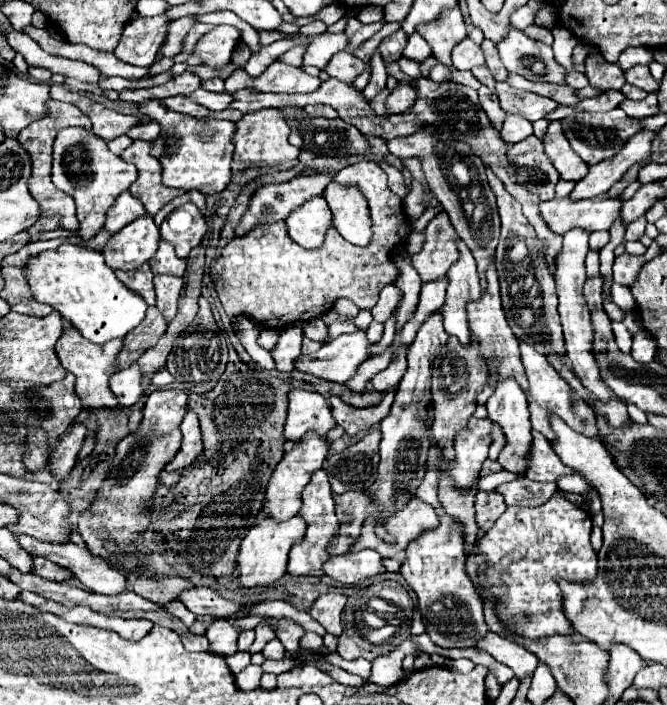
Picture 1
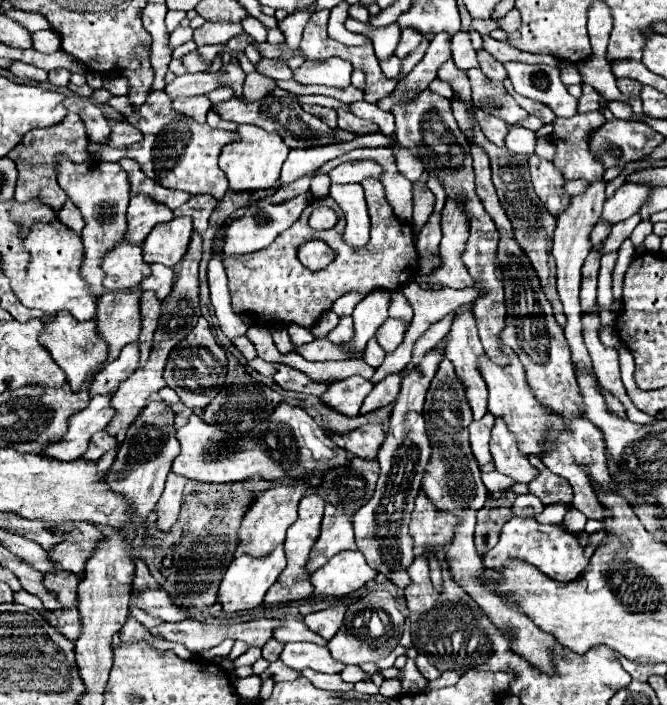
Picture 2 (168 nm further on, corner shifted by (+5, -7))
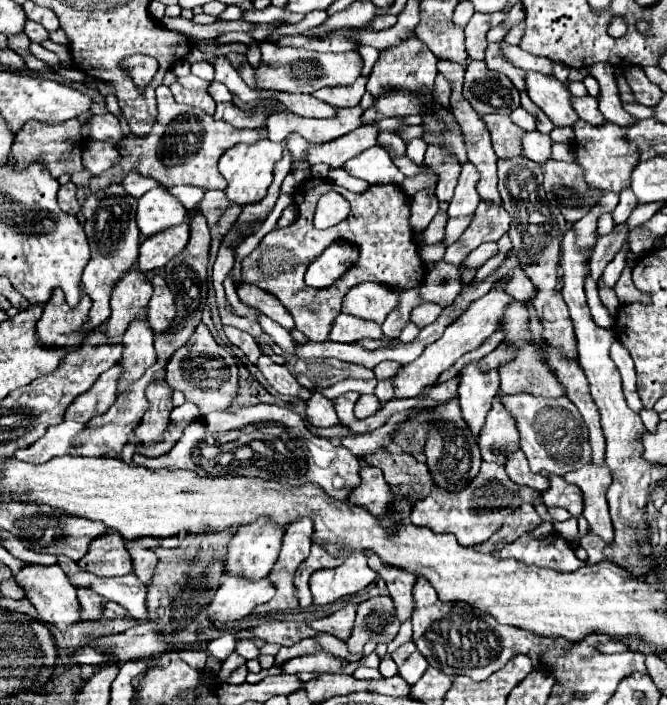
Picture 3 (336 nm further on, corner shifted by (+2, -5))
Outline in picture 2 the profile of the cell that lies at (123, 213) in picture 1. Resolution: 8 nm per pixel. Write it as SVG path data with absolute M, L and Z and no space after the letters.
M132 196L130 198L130 206L128 206L128 230L124 240L140 244L156 224L160 222L168 222L170 218L174 218L170 208L164 208L162 204L156 204L152 200L148 200L148 196Z

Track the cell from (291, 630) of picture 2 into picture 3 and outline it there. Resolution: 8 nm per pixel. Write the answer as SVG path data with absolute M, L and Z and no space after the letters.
M319 634L319 636L317 636L317 642L321 644L321 648L323 648L327 654L331 654L331 656L335 656L335 658L341 658L341 660L345 660L345 662L357 662L357 660L363 658L363 654L351 654L351 652L347 650L347 644L341 642L341 640L337 640L335 636Z

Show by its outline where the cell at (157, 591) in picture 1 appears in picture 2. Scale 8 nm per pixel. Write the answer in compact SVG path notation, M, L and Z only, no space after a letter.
M136 558L136 574L134 574L134 592L138 594L138 592L142 592L142 590L148 590L148 588L152 588L152 590L156 590L156 588L160 588L160 584L152 578L152 574L148 572L148 568L146 568L146 564L142 562L142 560L138 560Z

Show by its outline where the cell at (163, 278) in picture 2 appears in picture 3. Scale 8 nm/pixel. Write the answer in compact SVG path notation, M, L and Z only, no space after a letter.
M155 276L151 284L153 298L149 302L149 326L155 334L165 334L171 330L171 322L175 318L175 298L161 276Z

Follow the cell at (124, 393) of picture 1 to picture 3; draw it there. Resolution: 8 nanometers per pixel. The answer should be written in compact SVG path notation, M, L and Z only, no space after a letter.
M63 420L59 426L51 426L39 442L35 442L29 448L23 448L13 454L17 460L25 460L31 464L43 464L55 456L63 456L71 448L71 438L79 434L85 428L85 424L75 422L75 420Z

